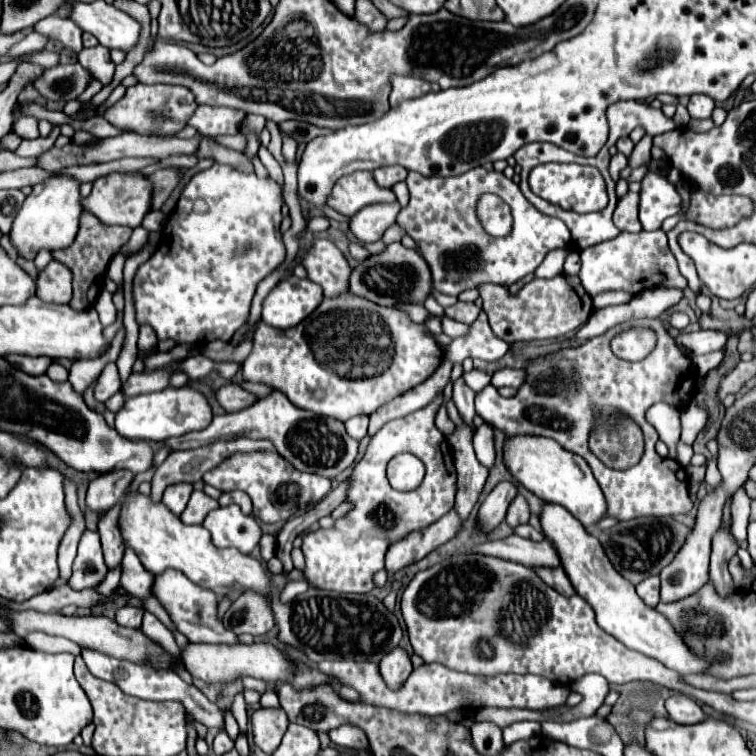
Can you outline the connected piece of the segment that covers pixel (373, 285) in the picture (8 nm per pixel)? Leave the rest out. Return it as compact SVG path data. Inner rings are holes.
M393 242L381 254L369 256L351 270L349 292L355 296L363 296L379 306L423 304L433 292L431 270L417 250L405 248L401 242Z

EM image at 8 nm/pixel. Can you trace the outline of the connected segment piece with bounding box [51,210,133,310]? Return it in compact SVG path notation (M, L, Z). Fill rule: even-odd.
M85 210L81 214L81 226L79 226L79 232L77 232L77 238L73 240L73 244L51 252L55 260L69 266L69 270L73 272L73 290L75 290L73 300L71 300L73 308L83 310L83 308L91 308L95 304L101 284L103 284L103 274L107 270L107 264L113 258L113 254L119 252L119 248L129 242L131 232L133 230L125 228L125 226L107 226L107 224L99 222L99 218L95 218L95 214Z

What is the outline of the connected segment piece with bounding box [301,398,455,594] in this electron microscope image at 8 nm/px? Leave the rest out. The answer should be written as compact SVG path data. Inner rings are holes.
M437 398L417 412L387 422L371 438L363 460L355 464L349 476L345 502L351 504L351 510L335 520L331 528L319 528L303 536L301 548L305 554L305 578L311 586L357 594L371 592L375 588L373 576L375 572L383 570L383 560L389 546L415 530L435 524L453 508L455 468L451 462L451 448L447 438L435 428L433 422L441 402L443 398ZM401 452L415 454L427 470L423 484L413 492L393 490L385 476L387 462Z

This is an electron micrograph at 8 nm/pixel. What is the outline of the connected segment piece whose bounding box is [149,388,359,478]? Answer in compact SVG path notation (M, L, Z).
M271 388L271 392L267 396L257 396L257 400L239 410L239 412L231 412L231 414L221 414L215 416L213 422L199 432L187 432L183 436L177 438L169 438L165 442L149 442L153 450L159 450L163 444L167 444L171 450L185 450L185 448L199 448L205 444L211 444L215 440L231 440L237 436L247 436L247 438L265 438L271 440L277 448L277 452L289 460L297 470L301 472L313 472L313 474L321 474L325 478L333 478L339 472L343 472L345 468L349 468L355 462L357 456L357 446L359 442L349 438L349 434L345 432L343 422L327 418L327 416L317 416L309 410L301 410L297 406L293 406L289 402L289 398L277 390Z

